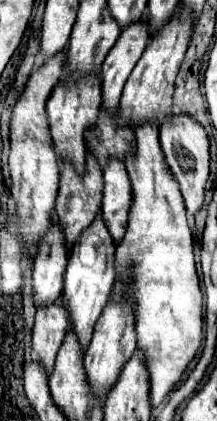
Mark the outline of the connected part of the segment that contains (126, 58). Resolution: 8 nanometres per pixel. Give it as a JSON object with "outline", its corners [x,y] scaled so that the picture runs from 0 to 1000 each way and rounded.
{"outline":[[[631,55],[576,69],[576,78],[548,83],[539,107],[502,121],[502,135],[484,140],[484,154],[465,159],[465,230],[475,230],[475,259],[539,268],[558,211],[613,169],[613,154],[650,140],[650,126],[677,107],[687,88],[668,88],[668,59]]]}

